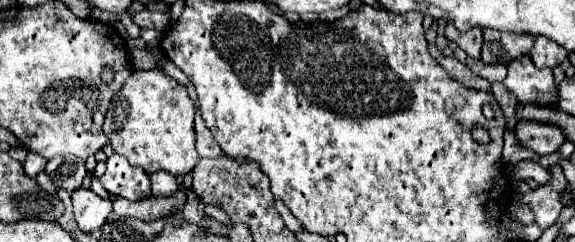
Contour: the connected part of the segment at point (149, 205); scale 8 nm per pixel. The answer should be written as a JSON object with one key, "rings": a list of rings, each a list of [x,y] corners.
{"rings":[[[178,189],[174,193],[174,197],[146,197],[140,201],[126,201],[122,197],[114,197],[110,195],[112,201],[113,212],[118,217],[136,217],[142,221],[154,221],[154,219],[162,219],[166,215],[170,215],[170,211],[174,211],[178,205],[186,203],[186,193],[182,189]]]}

